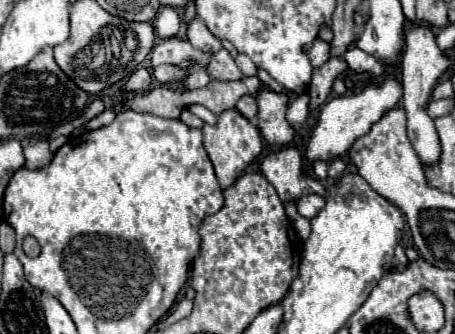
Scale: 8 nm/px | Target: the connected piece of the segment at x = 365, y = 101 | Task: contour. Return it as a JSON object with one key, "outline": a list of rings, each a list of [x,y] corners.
{"outline":[[[385,79],[383,85],[379,85],[379,87],[367,87],[363,93],[341,95],[341,97],[327,101],[321,109],[319,121],[311,133],[309,143],[307,143],[305,157],[307,157],[309,165],[313,165],[315,161],[329,163],[335,157],[343,157],[357,137],[365,135],[371,129],[371,125],[381,119],[381,115],[385,111],[393,109],[399,103],[401,95],[403,95],[403,91],[401,91],[399,81],[397,79]]]}

